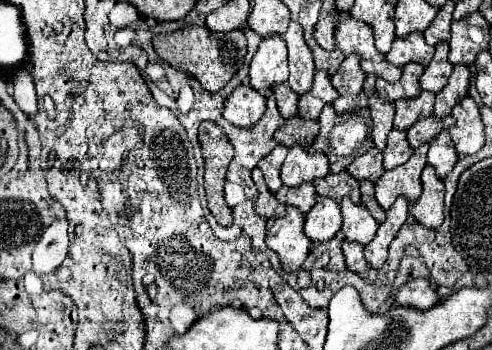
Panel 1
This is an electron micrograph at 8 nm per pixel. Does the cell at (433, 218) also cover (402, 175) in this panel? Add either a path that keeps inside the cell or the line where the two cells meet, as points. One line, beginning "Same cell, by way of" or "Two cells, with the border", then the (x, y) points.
Two cells, with the border (411, 204), (415, 203), (421, 195), (422, 184), (420, 177), (428, 163)

